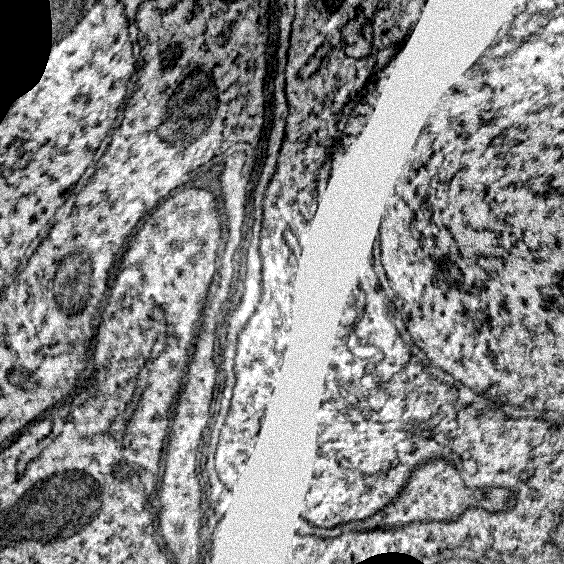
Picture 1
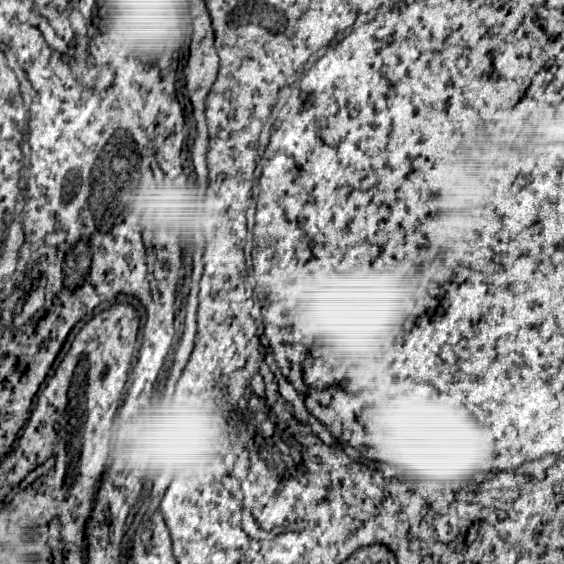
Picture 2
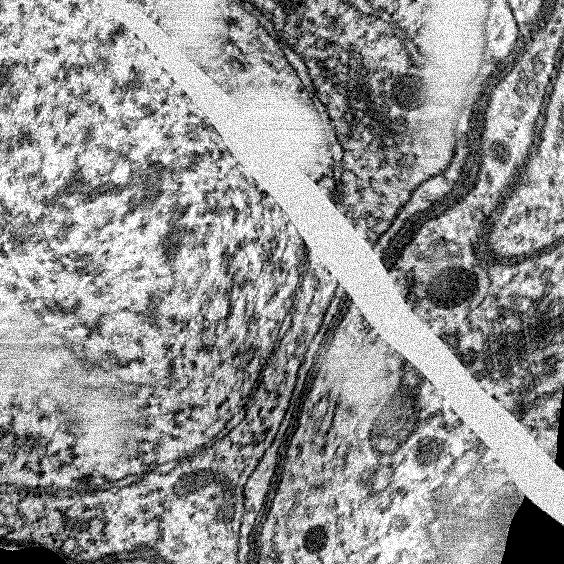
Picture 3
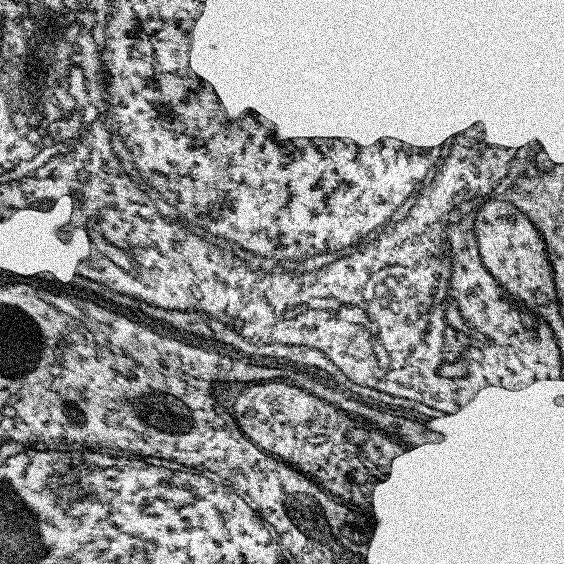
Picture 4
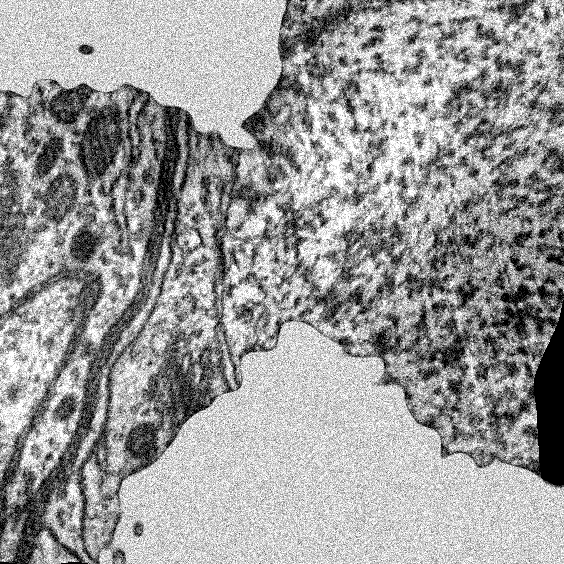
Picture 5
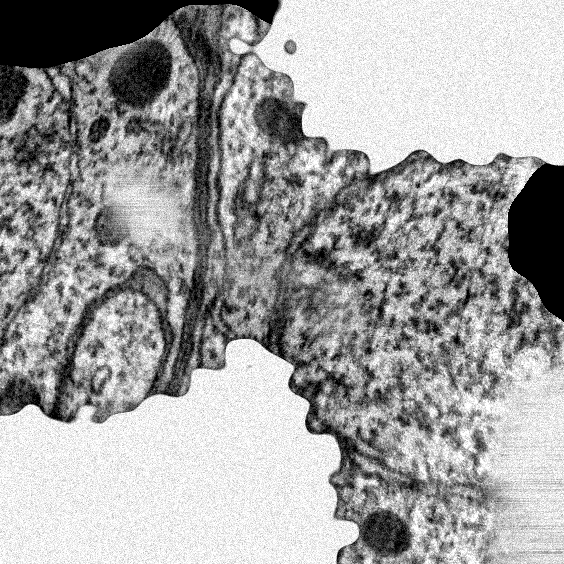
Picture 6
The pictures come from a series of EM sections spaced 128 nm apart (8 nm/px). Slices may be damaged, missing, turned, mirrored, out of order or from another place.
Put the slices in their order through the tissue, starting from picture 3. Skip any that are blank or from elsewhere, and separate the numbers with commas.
3, 5, 2, 1, 4, 6

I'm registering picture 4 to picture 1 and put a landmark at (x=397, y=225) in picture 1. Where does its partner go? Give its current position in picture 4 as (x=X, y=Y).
(x=274, y=247)

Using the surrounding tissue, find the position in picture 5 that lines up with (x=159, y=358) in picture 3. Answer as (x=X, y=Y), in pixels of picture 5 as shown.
(x=339, y=151)

